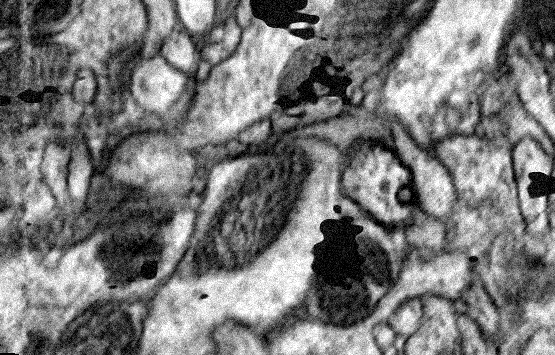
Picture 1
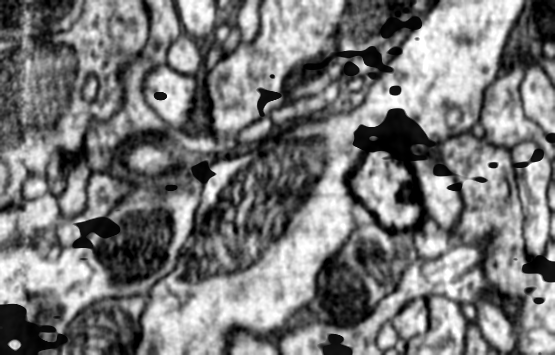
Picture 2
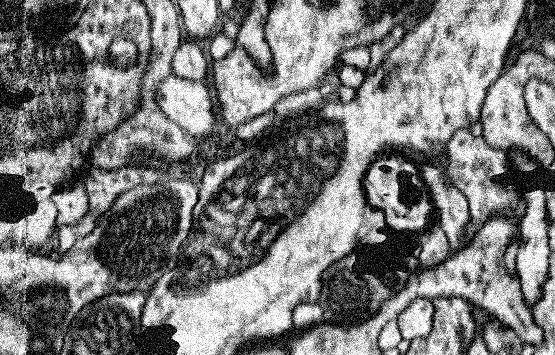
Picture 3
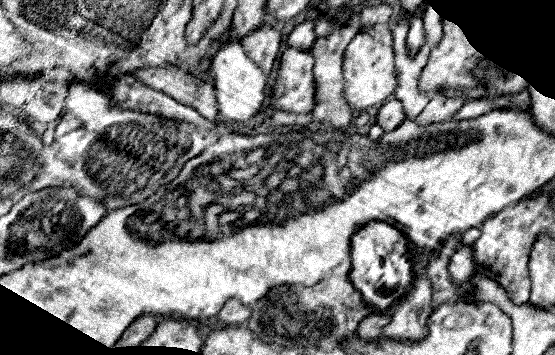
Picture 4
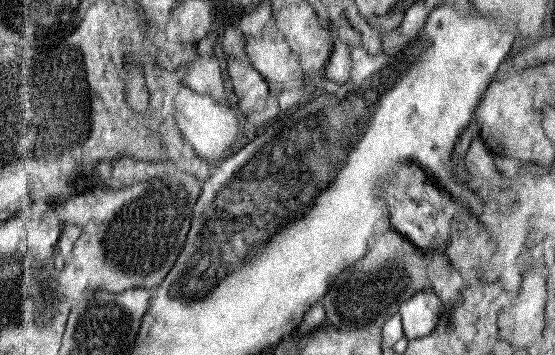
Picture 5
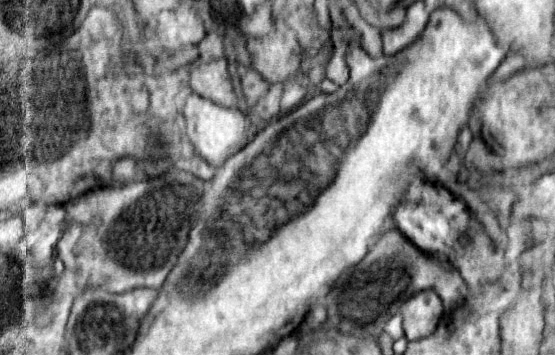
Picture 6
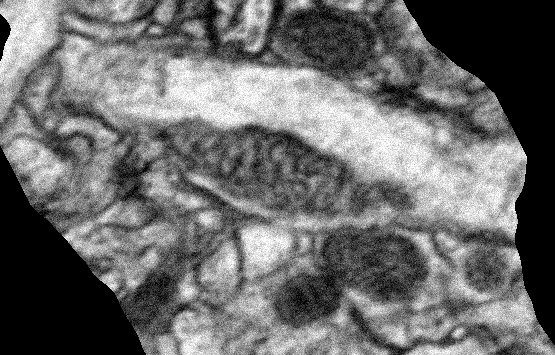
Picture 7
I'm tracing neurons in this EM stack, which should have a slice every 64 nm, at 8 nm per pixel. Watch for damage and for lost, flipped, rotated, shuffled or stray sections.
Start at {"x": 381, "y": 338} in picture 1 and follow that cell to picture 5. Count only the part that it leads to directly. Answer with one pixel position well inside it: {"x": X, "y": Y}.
{"x": 392, "y": 331}

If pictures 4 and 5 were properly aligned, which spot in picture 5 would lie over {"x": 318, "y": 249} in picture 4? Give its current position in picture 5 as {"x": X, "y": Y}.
{"x": 349, "y": 219}

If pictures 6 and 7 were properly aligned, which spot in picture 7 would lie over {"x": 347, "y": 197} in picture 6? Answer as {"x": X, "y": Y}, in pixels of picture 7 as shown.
{"x": 263, "y": 107}

